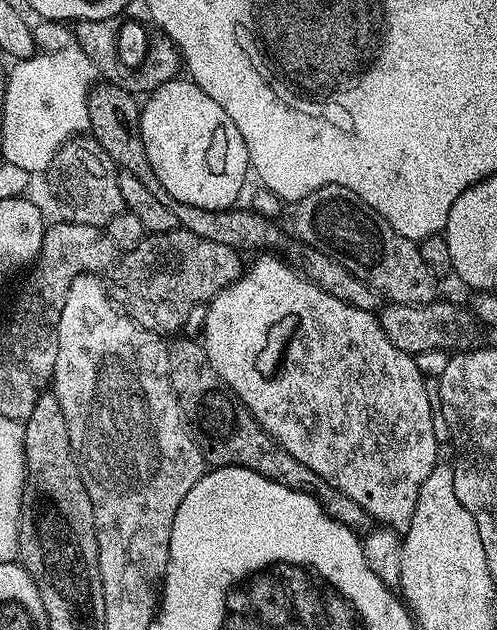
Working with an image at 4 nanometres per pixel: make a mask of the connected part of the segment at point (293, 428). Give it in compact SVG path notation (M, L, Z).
M265 254L256 255L259 257L252 264L250 261L249 267L239 280L218 292L207 304L207 317L201 333L201 343L213 370L217 370L217 374L227 383L227 387L234 392L235 397L250 410L251 417L269 433L272 440L277 441L285 450L289 450L289 454L293 454L297 462L309 466L309 470L315 471L316 474L321 474L321 478L325 478L329 486L337 486L341 494L349 494L353 502L357 502L371 515L372 521L396 530L406 529L413 518L414 507L417 506L418 491L421 490L421 484L425 482L425 478L428 478L430 471L436 466L435 455L439 452L439 444L435 441L436 417L429 402L428 381L423 371L415 365L412 353L397 350L397 346L389 342L376 313L357 310L357 306L349 306L349 302L333 298L333 294L321 290L321 286L317 286L312 280L305 279L286 259L278 260L275 257L278 255L275 254L261 255Z

